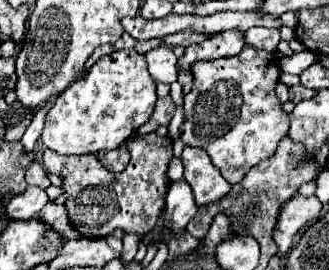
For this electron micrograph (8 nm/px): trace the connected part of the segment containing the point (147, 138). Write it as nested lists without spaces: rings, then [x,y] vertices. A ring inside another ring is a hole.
[[[148,133],[142,139],[130,139],[128,149],[132,159],[122,173],[110,173],[94,155],[68,157],[50,149],[44,149],[42,153],[42,165],[46,171],[54,171],[64,179],[62,191],[68,195],[66,209],[72,225],[86,231],[88,239],[104,237],[114,229],[144,235],[156,227],[166,203],[166,193],[172,185],[166,175],[172,161],[172,139],[168,135],[160,137],[156,133]]]

